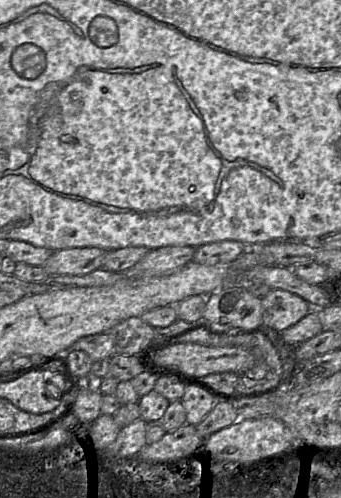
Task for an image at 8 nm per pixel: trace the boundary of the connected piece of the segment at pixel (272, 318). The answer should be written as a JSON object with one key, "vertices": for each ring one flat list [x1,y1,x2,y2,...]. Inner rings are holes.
{"vertices":[[272,289,262,298,262,326,282,332,312,311,302,297,282,289]]}

